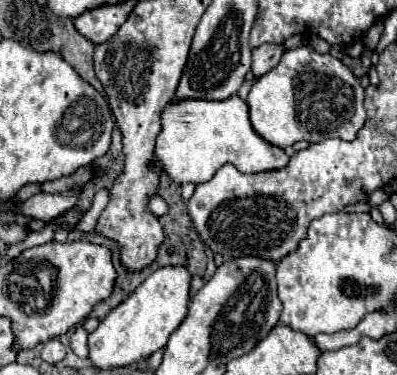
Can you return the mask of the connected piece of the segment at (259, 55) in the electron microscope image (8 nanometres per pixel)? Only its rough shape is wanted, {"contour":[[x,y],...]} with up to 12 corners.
{"contour":[[283,45],[253,49],[253,75],[269,73],[283,55]]}

